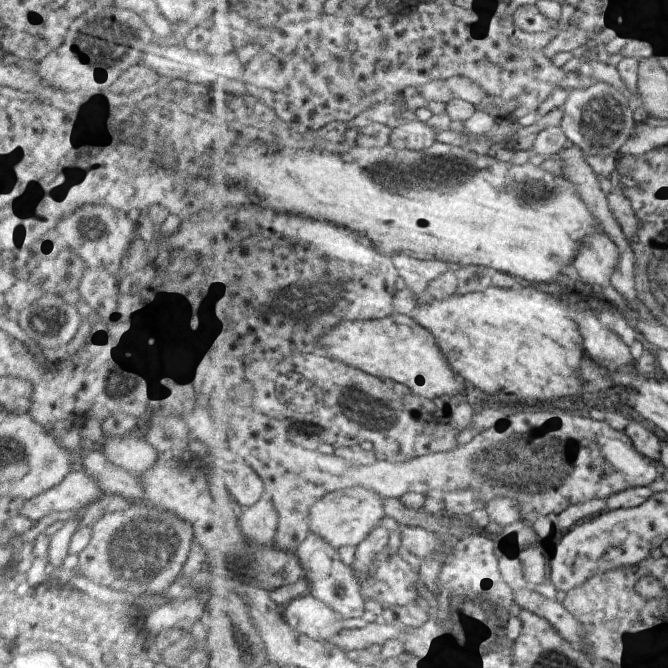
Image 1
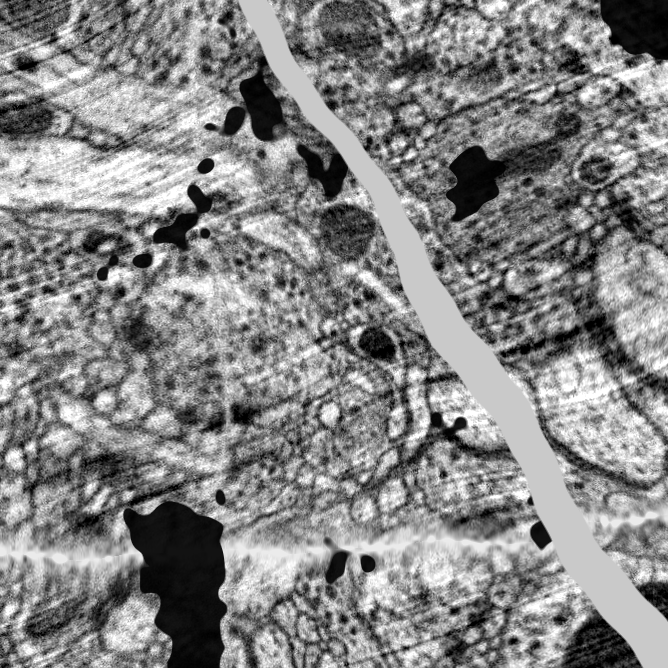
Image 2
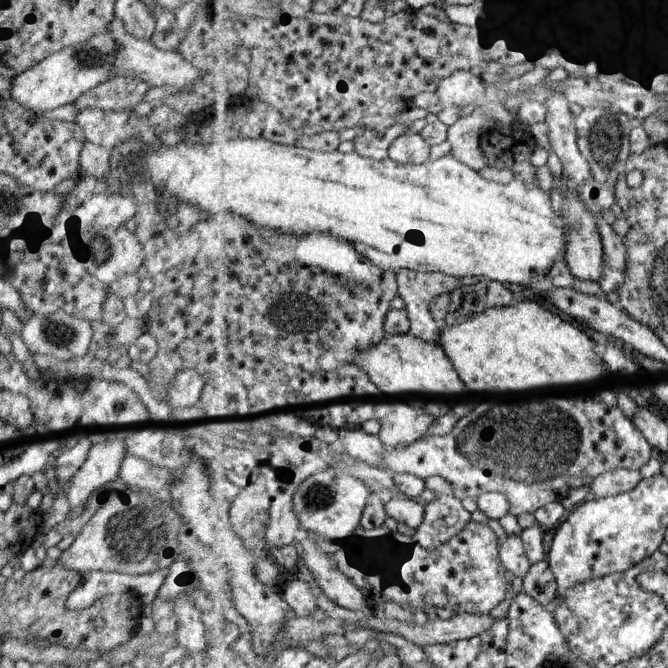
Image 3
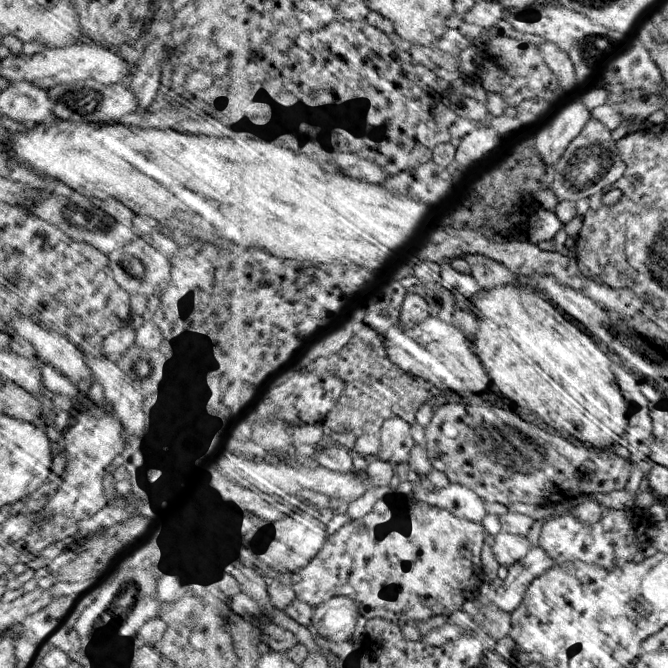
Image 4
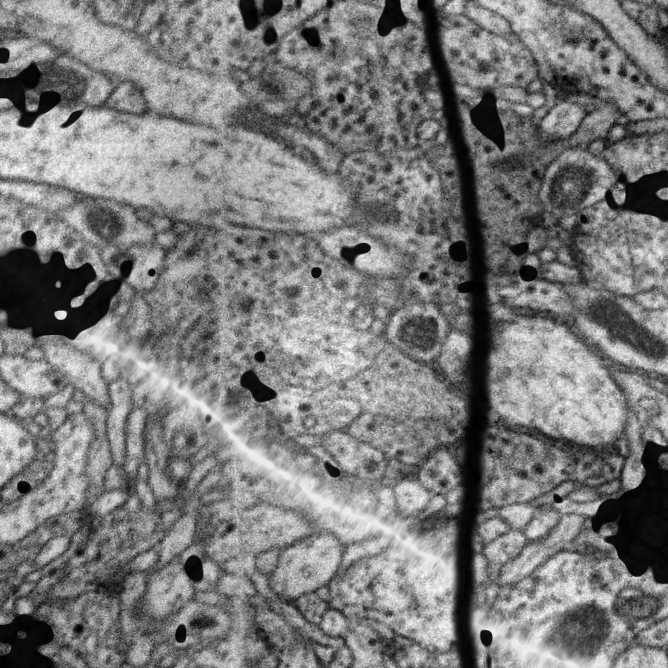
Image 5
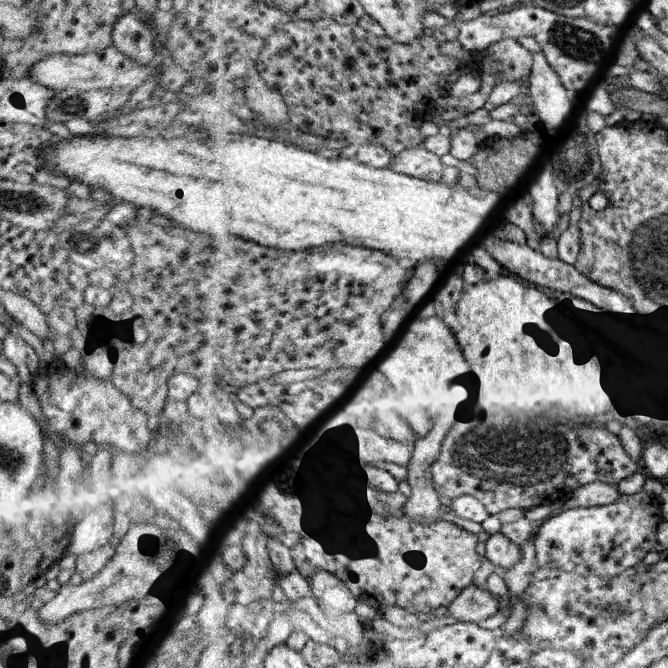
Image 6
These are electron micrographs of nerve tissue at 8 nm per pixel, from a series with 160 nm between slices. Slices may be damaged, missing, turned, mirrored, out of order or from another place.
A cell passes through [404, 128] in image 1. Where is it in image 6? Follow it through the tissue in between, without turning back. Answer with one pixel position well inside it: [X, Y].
[422, 164]

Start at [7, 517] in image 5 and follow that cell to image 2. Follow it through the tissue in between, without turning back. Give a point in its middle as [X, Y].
[13, 500]

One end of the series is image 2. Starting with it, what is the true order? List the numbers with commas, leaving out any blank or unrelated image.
2, 5, 4, 6, 3, 1

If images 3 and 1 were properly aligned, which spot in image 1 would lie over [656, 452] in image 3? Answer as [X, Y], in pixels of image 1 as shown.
[658, 471]

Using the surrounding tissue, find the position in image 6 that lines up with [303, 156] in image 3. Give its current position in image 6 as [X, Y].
[315, 160]

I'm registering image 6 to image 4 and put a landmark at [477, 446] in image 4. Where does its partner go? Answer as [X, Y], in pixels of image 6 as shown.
[484, 457]

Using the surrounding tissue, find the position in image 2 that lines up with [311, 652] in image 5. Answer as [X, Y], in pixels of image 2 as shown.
[286, 651]

